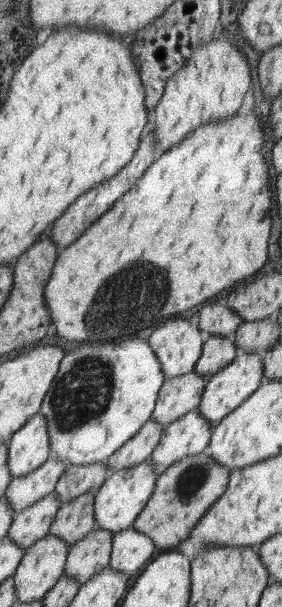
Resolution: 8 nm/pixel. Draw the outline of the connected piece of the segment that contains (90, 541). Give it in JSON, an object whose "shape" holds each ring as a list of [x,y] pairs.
{"shape":[[[97,528],[86,538],[74,542],[65,574],[76,579],[80,586],[100,575],[106,567],[111,566],[114,535],[111,530]]]}

